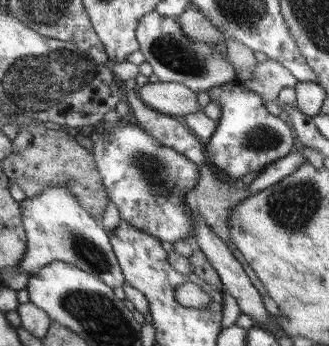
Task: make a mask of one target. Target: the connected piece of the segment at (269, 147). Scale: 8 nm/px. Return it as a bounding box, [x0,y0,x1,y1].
[206,80,297,181]

